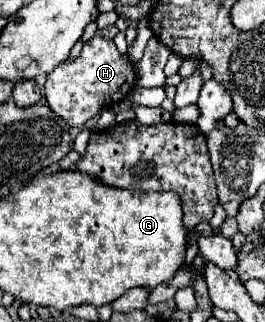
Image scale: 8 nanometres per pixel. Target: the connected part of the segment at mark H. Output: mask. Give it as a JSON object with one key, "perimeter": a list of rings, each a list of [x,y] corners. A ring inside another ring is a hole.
{"perimeter":[[[94,36],[84,42],[84,48],[76,60],[66,60],[58,64],[46,80],[44,94],[48,106],[68,124],[68,126],[84,126],[104,108],[124,100],[130,90],[136,86],[136,70],[128,56],[120,54],[110,38]]]}

